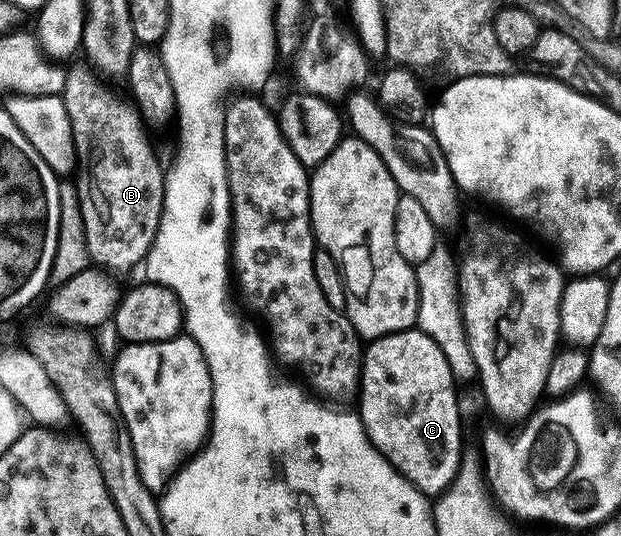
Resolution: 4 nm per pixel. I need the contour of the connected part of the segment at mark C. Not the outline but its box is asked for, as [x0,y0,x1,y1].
[357,329,461,497]

